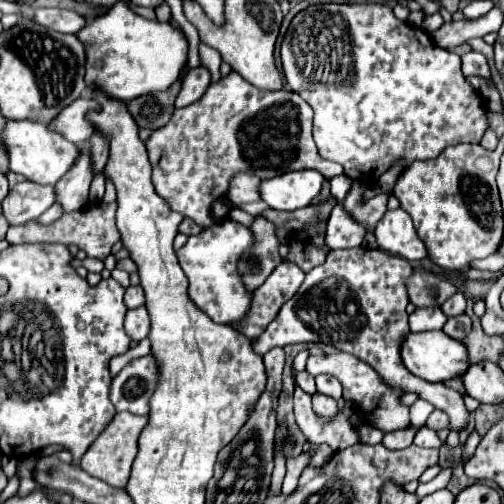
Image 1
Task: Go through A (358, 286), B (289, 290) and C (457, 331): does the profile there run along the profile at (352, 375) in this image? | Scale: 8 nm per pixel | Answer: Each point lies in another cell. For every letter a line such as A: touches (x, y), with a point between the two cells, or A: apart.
A: touches (372, 368)
B: apart
C: apart

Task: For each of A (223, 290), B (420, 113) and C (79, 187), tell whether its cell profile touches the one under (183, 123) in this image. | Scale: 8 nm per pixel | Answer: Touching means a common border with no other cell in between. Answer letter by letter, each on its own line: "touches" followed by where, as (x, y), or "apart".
A: touches (211, 226)
B: touches (312, 127)
C: apart

